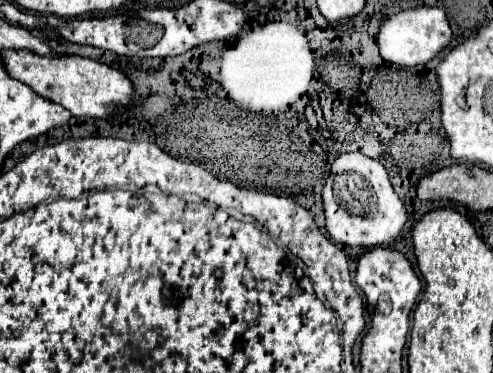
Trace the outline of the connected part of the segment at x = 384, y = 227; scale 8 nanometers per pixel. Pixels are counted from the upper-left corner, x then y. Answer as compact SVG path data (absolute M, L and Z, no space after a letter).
M344 152L332 162L330 178L322 188L322 208L328 236L348 246L388 246L400 236L400 230L408 220L408 212L392 190L384 166L360 152Z

